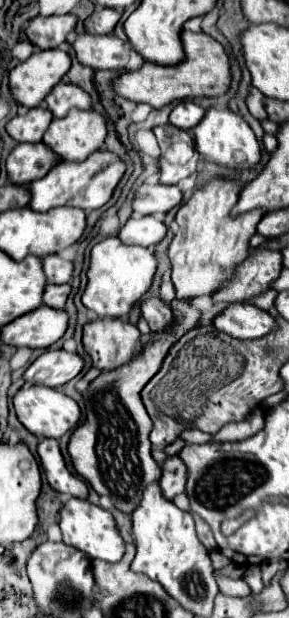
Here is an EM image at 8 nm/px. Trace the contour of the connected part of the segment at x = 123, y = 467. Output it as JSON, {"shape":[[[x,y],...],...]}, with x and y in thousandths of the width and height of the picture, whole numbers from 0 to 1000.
{"shape":[[[595,485],[588,492],[609,505],[630,505],[623,515],[602,515],[595,528],[540,547],[540,553],[505,553],[478,579],[408,592],[401,599],[367,599],[339,612],[311,618],[311,625],[284,634],[298,680],[249,699],[235,718],[235,738],[249,744],[256,761],[346,799],[374,803],[429,832],[457,832],[484,816],[498,799],[498,786],[512,780],[554,777],[554,754],[533,748],[519,735],[512,702],[526,696],[526,680],[484,647],[484,631],[505,618],[554,599],[554,586],[567,586],[581,566],[664,531],[685,528],[699,505],[664,495],[664,485]]]}

